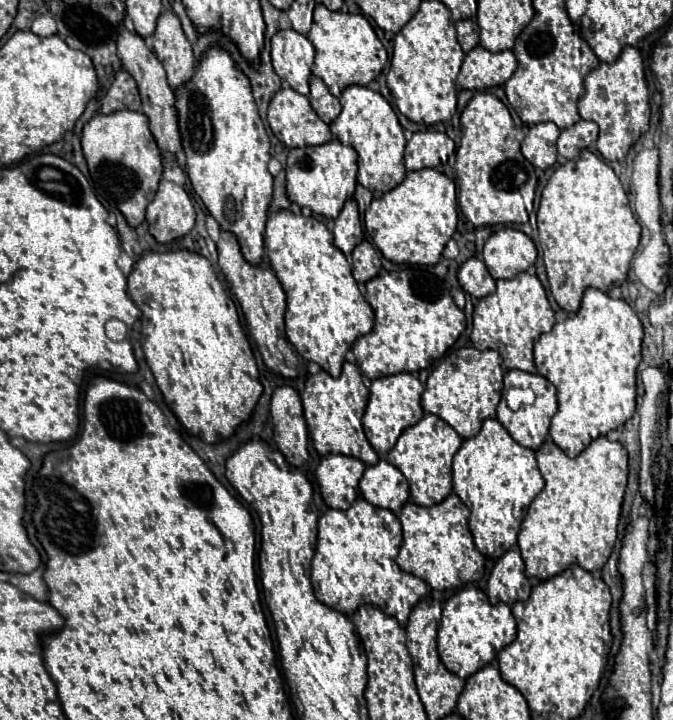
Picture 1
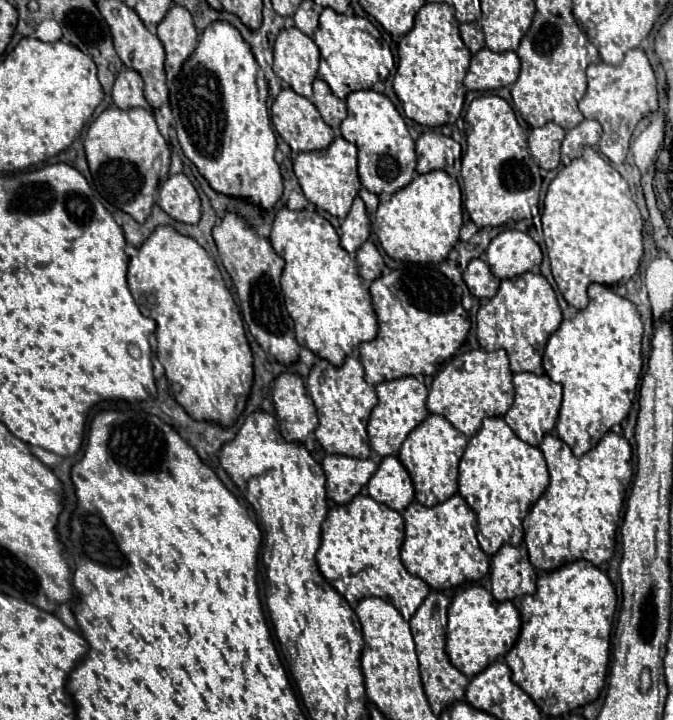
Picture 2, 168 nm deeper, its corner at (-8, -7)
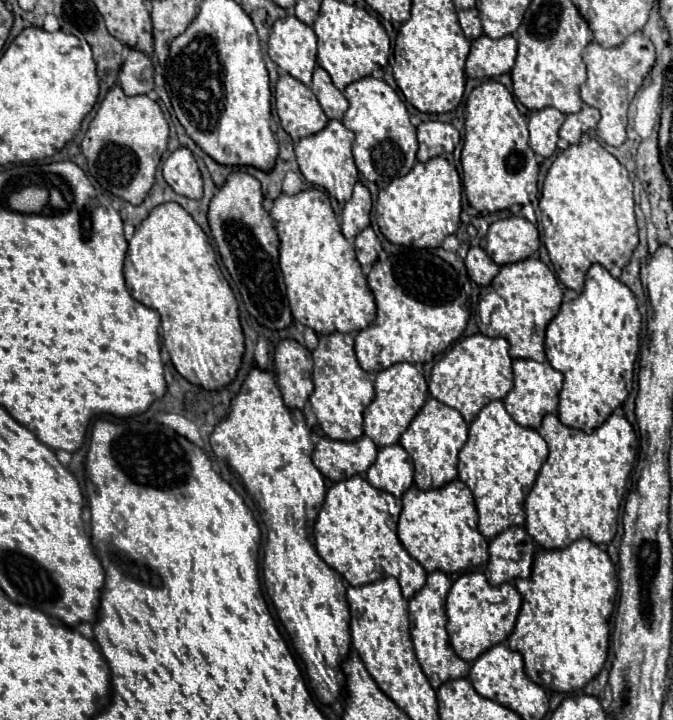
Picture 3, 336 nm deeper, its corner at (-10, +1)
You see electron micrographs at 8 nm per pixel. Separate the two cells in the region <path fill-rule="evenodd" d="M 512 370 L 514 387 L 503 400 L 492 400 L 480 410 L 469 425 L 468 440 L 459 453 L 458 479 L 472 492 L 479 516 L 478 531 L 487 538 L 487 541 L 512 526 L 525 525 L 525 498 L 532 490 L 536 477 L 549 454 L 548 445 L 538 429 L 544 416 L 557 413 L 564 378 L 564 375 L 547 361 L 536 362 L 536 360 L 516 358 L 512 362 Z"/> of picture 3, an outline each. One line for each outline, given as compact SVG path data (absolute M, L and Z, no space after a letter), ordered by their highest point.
M516 358L512 362L514 387L503 398L504 406L510 417L525 428L540 429L544 416L557 413L559 394L564 375L549 364L536 360Z
M503 400L488 402L470 423L468 440L459 453L458 479L472 492L479 516L478 531L487 541L512 526L525 525L525 498L548 454L548 445L541 433L516 423Z

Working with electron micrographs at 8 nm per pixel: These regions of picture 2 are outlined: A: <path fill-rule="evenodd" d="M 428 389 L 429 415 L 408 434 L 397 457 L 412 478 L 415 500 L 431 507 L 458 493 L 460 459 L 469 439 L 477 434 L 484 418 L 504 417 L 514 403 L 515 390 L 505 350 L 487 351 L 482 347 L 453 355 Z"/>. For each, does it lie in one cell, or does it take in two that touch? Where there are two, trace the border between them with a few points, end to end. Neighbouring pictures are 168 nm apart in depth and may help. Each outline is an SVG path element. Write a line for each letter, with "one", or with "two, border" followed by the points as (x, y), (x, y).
A: two, border (429, 413), (443, 415), (469, 438)

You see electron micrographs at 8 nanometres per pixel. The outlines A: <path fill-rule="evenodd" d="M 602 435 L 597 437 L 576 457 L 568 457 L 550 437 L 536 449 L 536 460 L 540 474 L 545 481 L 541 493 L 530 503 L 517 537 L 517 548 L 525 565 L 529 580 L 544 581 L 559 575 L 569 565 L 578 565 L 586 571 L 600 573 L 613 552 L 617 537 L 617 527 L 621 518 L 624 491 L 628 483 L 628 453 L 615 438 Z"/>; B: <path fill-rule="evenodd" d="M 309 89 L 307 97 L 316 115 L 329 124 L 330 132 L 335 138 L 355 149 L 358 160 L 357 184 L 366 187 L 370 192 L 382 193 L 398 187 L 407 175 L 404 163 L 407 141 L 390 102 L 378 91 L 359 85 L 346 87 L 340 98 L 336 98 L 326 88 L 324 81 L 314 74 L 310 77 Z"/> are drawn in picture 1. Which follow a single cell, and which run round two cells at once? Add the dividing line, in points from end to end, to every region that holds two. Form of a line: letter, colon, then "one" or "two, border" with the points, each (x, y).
A: one
B: two, border (339, 98), (341, 110), (328, 123)

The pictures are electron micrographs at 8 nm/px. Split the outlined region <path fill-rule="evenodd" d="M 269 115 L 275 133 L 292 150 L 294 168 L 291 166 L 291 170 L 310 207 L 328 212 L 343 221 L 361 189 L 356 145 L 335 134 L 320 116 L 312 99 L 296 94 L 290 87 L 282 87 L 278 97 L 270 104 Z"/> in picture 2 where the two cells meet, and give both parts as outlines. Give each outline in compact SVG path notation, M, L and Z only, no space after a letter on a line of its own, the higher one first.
M282 87L278 97L270 104L269 115L271 115L271 122L273 122L275 133L288 144L293 156L300 152L323 150L323 148L328 148L335 140L336 134L324 122L312 99L296 94L290 87Z
M336 134L334 142L328 148L300 152L292 156L291 161L293 159L294 168L291 166L292 173L296 175L300 190L308 200L310 207L318 211L328 212L328 214L332 214L332 216L343 221L354 202L354 198L359 196L361 189L356 145L347 142L342 138L342 135Z

